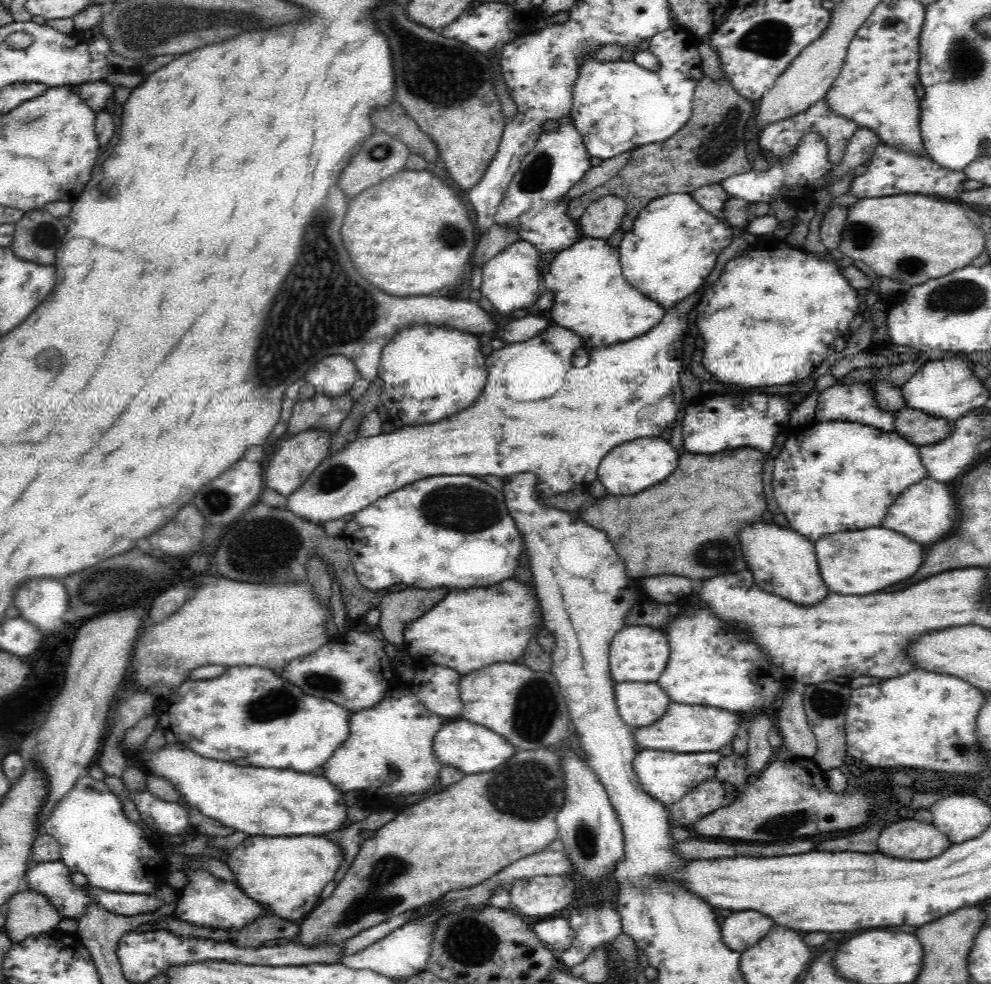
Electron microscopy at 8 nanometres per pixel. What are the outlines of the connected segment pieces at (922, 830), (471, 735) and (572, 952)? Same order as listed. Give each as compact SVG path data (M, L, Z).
M898 818L896 824L882 826L882 836L878 836L878 852L894 858L936 858L946 846L950 840L942 832L932 824L914 822L914 818Z
M458 718L442 726L442 730L438 730L434 738L434 752L438 754L438 762L442 766L454 766L464 776L470 776L470 774L486 774L494 770L498 764L506 762L508 758L514 758L514 754L518 754L520 750L514 748L514 744L510 744L510 740L502 738L498 732L474 724L470 720Z
M616 902L602 904L604 906L570 910L568 920L570 926L576 930L576 940L572 948L560 958L566 968L582 964L588 958L586 950L590 950L592 946L606 946L606 950L610 950L610 944L616 940L616 936L624 932Z

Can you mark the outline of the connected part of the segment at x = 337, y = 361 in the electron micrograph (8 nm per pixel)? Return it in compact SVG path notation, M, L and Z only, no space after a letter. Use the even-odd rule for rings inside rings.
M346 354L328 356L306 372L306 380L316 388L318 394L324 394L326 398L346 396L352 384L360 378L362 374L358 366Z

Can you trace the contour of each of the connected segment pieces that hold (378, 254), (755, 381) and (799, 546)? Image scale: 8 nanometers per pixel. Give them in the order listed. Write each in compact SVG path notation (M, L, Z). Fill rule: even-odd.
M402 170L384 182L360 192L348 206L342 242L354 258L354 268L376 288L394 296L434 296L434 290L442 290L460 278L460 272L474 254L474 232L468 222L468 210L454 194L452 188L442 184L426 170Z
M768 234L768 236L762 236L758 244L750 246L748 250L740 252L738 258L730 260L726 264L726 268L722 270L718 282L706 290L706 294L702 296L702 302L698 304L698 320L696 320L696 326L698 326L698 332L704 340L704 356L702 356L702 364L704 368L720 382L726 382L728 386L736 384L736 386L744 386L744 388L750 388L750 386L776 386L776 384L790 384L790 382L796 382L796 380L802 380L806 378L826 356L834 354L834 352L840 352L844 346L846 346L846 340L850 340L850 324L854 320L856 314L860 314L860 306L862 302L858 300L858 290L854 290L842 276L842 268L838 266L838 262L826 262L826 260L818 260L814 258L812 254L806 254L804 248L790 248L784 240L778 240L774 234Z
M754 524L740 532L740 542L744 548L744 560L754 576L754 584L768 594L782 596L794 604L816 604L828 590L822 582L818 560L814 554L814 544L794 530L784 530L774 524Z

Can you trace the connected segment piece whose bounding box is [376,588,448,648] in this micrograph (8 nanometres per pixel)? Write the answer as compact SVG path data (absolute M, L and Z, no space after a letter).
M398 588L400 592L394 596L384 596L380 606L380 624L378 628L384 634L384 640L390 642L394 648L404 648L404 624L418 620L420 614L424 616L430 606L436 606L444 596L446 588L438 590L422 590L422 588Z

